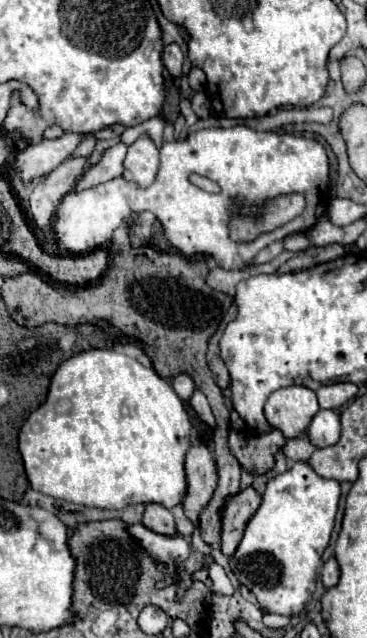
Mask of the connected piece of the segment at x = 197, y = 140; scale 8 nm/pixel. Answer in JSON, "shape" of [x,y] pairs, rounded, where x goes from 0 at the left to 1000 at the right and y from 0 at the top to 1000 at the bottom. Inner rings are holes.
{"shape":[[[635,197],[635,201],[559,201],[520,207],[499,219],[466,219],[439,229],[439,257],[433,257],[433,273],[422,285],[401,295],[379,295],[368,285],[341,282],[335,276],[319,276],[308,282],[292,282],[281,288],[264,288],[253,295],[237,295],[226,301],[188,301],[155,323],[150,348],[144,348],[144,373],[150,382],[161,386],[166,395],[183,398],[226,398],[248,395],[259,389],[275,389],[308,367],[313,357],[324,357],[335,348],[357,348],[373,342],[384,332],[417,332],[422,342],[439,348],[450,373],[499,398],[499,401],[526,401],[526,398],[564,398],[591,408],[591,414],[608,423],[657,423],[706,392],[733,386],[749,376],[782,373],[809,364],[837,364],[847,354],[864,351],[864,345],[880,339],[891,329],[896,317],[896,251],[880,226],[869,226],[858,216],[831,213],[798,213],[787,208],[760,208],[749,205],[706,207],[678,197]],[[520,273],[548,273],[575,279],[580,285],[597,288],[597,301],[575,304],[548,295],[531,295],[531,288],[515,285]],[[766,304],[826,304],[831,307],[831,332],[809,342],[798,342],[787,351],[749,357],[744,364],[706,367],[684,379],[640,379],[624,373],[624,345],[629,345],[629,326],[640,317],[657,317],[657,332],[668,335],[695,335],[717,332],[717,320],[728,313],[744,313]]]}

